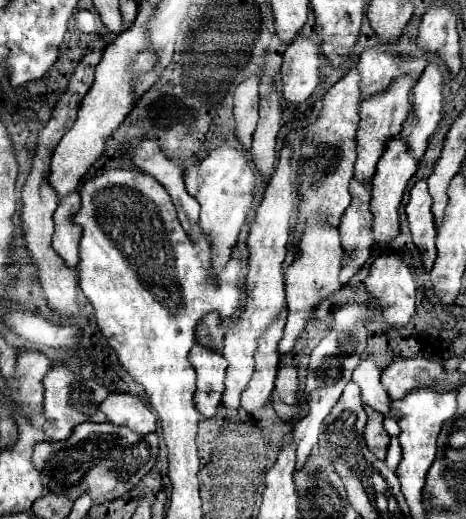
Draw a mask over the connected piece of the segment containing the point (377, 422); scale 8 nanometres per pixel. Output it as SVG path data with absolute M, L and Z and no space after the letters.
M366 406L366 412L368 412L368 424L364 430L366 444L368 444L370 452L376 454L376 458L384 460L388 444L390 444L390 436L384 430L384 416L378 410L372 410L372 406Z

